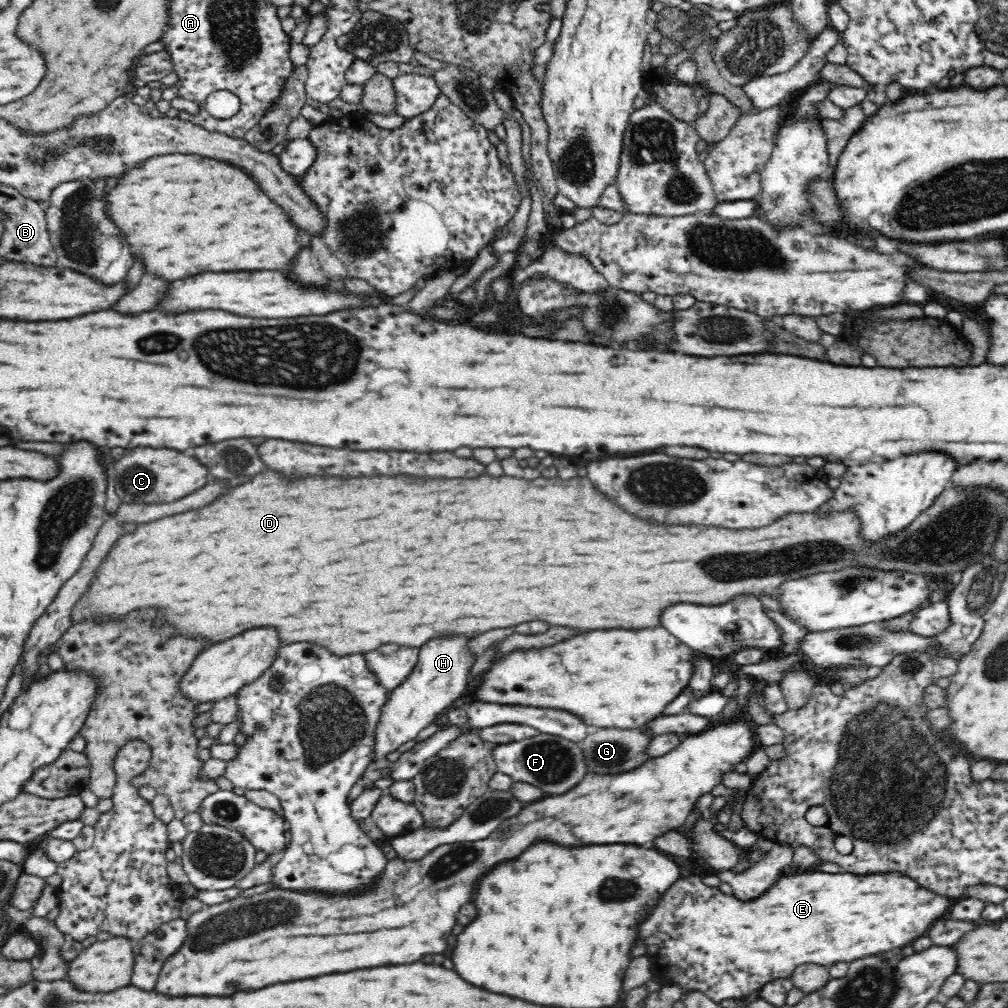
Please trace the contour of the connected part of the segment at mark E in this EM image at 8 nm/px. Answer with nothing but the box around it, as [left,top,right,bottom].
[638,869,948,1004]

